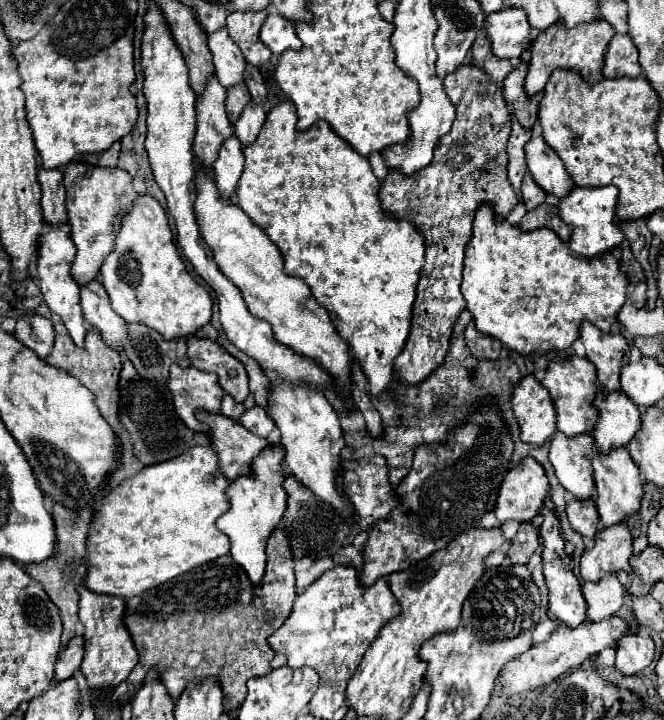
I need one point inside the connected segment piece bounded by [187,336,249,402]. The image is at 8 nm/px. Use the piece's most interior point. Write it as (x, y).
(206, 354)

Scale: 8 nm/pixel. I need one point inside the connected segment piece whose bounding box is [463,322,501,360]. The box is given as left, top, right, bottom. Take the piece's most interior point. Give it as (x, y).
(481, 346)

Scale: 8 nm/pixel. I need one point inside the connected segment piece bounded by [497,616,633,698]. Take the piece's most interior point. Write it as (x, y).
(567, 648)

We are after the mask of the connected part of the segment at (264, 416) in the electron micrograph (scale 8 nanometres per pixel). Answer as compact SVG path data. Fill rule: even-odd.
M253 406L251 410L245 410L245 414L237 422L243 424L249 432L253 432L257 436L263 436L263 438L267 438L275 428L275 422L269 420L267 410L261 408L261 406Z

